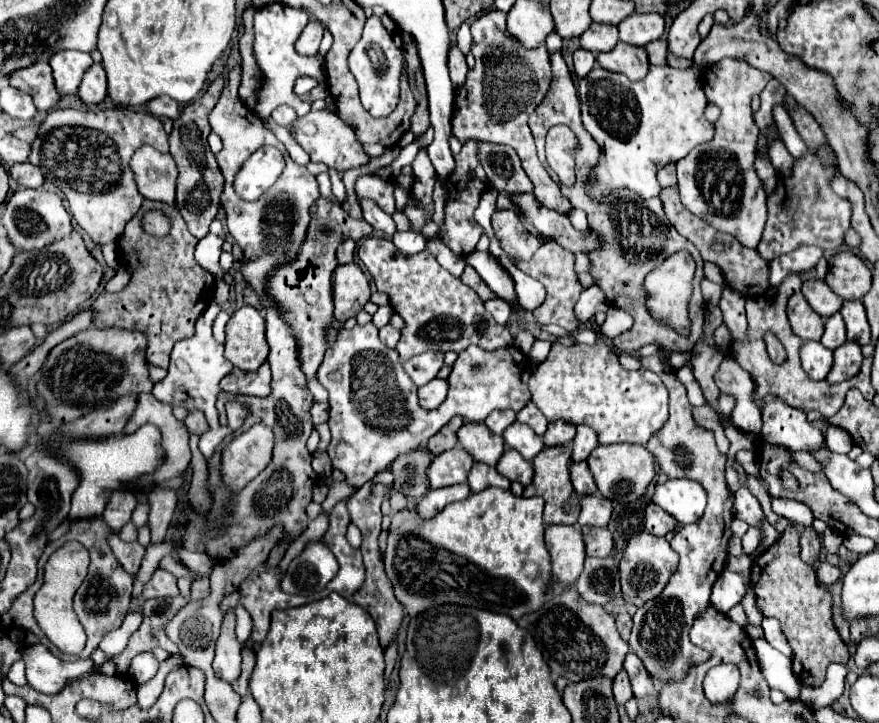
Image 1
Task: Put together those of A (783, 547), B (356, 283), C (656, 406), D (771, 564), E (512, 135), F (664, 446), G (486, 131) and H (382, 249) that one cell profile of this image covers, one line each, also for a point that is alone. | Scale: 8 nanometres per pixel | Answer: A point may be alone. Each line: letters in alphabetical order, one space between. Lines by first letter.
A D
B
C
E G
F
H

